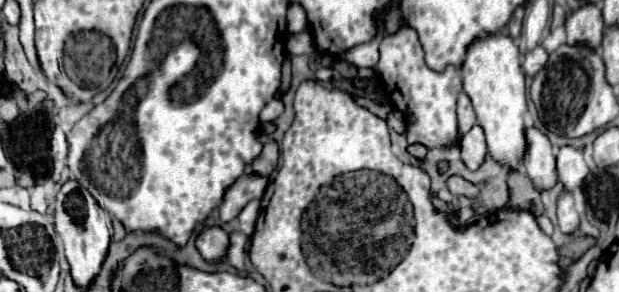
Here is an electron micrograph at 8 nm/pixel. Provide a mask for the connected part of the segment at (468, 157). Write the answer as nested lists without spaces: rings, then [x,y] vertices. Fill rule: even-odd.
[[[478,124],[460,138],[460,156],[462,156],[462,162],[466,164],[466,168],[472,172],[484,164],[486,140],[484,140],[484,132],[480,130]]]

